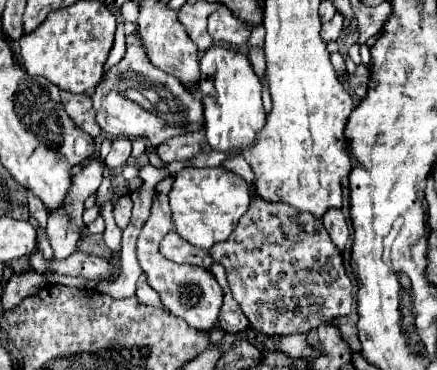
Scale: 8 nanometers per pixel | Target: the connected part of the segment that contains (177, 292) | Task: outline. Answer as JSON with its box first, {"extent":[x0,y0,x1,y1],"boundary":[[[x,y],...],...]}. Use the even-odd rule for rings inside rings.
{"extent":[136,178,222,330],"boundary":[[[166,178],[156,184],[154,198],[152,198],[152,216],[146,220],[146,224],[140,230],[138,242],[136,242],[136,256],[138,264],[144,270],[148,284],[160,294],[162,304],[166,310],[178,318],[184,318],[188,326],[196,330],[212,330],[218,324],[218,312],[222,308],[222,288],[218,286],[216,278],[204,270],[190,264],[172,264],[164,256],[160,256],[160,240],[170,232],[172,218],[170,218],[170,206],[168,206],[168,192],[172,188],[174,178]]]}

